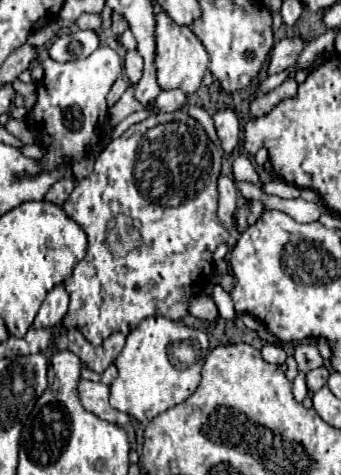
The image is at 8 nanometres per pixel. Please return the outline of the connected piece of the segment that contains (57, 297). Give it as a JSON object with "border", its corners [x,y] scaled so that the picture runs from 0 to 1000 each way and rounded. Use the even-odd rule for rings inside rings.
{"border":[[[188,598],[158,602],[158,606],[141,615],[123,648],[111,653],[106,674],[100,674],[100,686],[106,686],[106,691],[141,691],[141,686],[176,682],[176,674],[182,674],[182,669],[194,665],[194,657],[199,657],[199,640],[205,640],[205,623],[199,623]]]}

